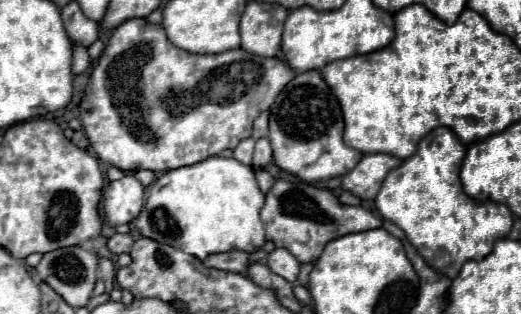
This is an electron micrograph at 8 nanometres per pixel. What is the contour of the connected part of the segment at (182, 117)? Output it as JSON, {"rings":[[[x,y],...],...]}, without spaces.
{"rings":[[[128,18],[118,24],[98,58],[80,102],[80,122],[88,134],[98,158],[120,170],[166,172],[190,166],[222,150],[234,150],[240,140],[252,136],[254,118],[268,110],[282,88],[294,78],[294,70],[280,58],[264,58],[242,48],[220,54],[192,54],[176,48],[162,24],[150,24],[146,18]]]}

